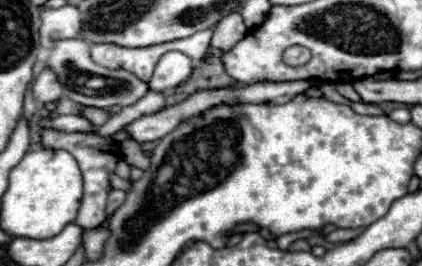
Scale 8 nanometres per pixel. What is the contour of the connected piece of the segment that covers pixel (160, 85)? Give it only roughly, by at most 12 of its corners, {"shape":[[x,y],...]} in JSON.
{"shape":[[179,52],[159,58],[149,90],[159,94],[183,84],[195,62]]}

